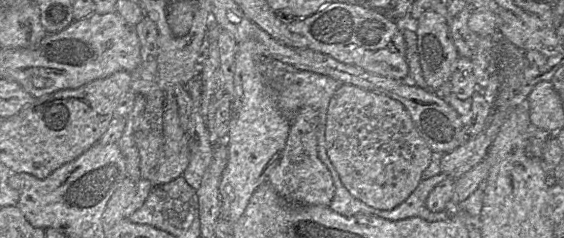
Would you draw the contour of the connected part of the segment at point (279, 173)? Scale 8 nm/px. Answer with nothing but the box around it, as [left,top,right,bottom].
[268,108,335,206]

